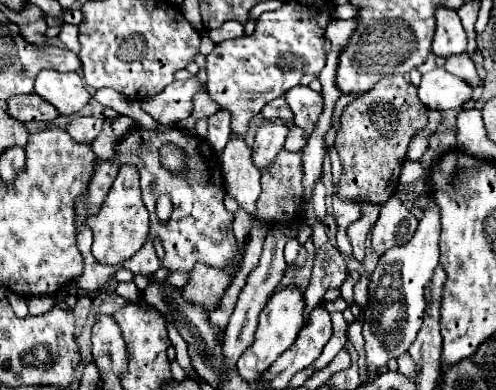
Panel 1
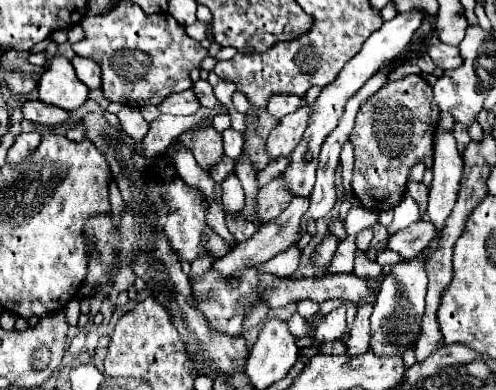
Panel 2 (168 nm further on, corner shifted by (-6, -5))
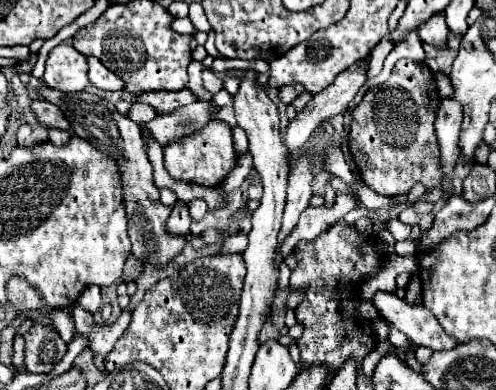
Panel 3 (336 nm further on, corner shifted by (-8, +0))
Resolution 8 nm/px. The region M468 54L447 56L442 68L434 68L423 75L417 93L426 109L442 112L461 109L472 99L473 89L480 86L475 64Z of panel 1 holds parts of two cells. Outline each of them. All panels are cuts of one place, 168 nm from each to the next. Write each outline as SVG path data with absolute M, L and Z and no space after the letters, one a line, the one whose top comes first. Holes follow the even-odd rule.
M466 53L452 54L447 56L447 61L443 68L449 74L456 75L456 77L463 79L468 86L476 89L480 86L480 78L478 78L478 72L472 62Z
M443 67L434 68L422 79L417 93L426 109L439 112L461 109L467 100L472 99L473 87L456 75L449 74Z

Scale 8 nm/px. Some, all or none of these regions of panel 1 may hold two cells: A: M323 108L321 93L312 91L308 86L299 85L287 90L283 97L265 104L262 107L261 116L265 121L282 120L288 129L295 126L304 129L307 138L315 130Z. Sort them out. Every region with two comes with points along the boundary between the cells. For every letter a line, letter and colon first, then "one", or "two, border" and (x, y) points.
A: two, border (283, 96), (292, 112), (296, 125)

